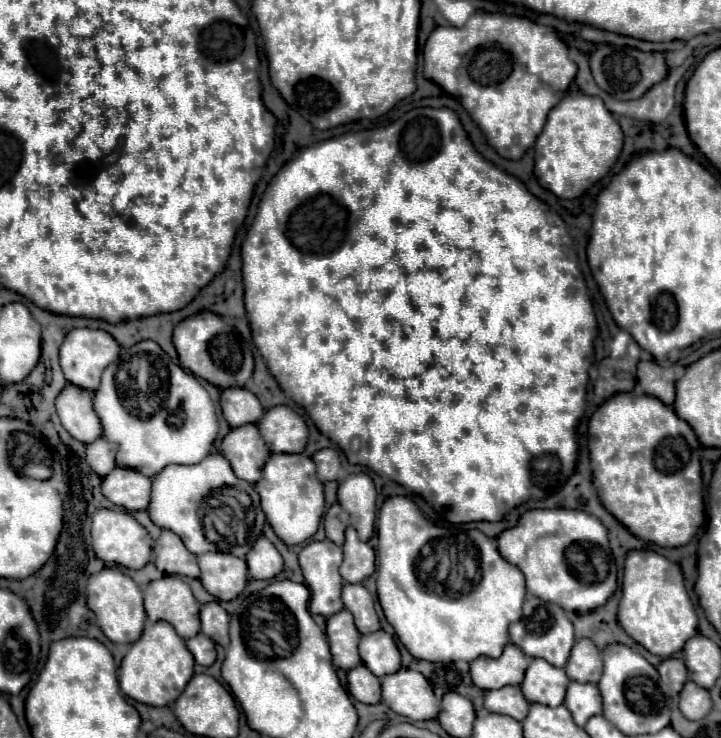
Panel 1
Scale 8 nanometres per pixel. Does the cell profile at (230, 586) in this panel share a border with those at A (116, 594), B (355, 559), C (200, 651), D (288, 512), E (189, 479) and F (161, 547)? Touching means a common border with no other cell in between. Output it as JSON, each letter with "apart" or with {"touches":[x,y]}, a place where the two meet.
{"A":"apart","B":"apart","C":"apart","D":"apart","E":{"touches":[222,551]},"F":{"touches":[198,567]}}

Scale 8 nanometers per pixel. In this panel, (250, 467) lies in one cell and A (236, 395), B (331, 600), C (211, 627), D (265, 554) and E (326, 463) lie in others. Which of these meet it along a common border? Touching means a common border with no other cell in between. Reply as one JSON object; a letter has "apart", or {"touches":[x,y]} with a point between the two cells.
{"A":{"touches":[243,425]},"B":"apart","C":"apart","D":"apart","E":"apart"}

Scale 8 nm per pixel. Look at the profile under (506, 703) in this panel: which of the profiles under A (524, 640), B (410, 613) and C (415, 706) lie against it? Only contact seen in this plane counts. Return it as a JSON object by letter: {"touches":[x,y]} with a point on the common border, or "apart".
{"A":"apart","B":"apart","C":"apart"}

